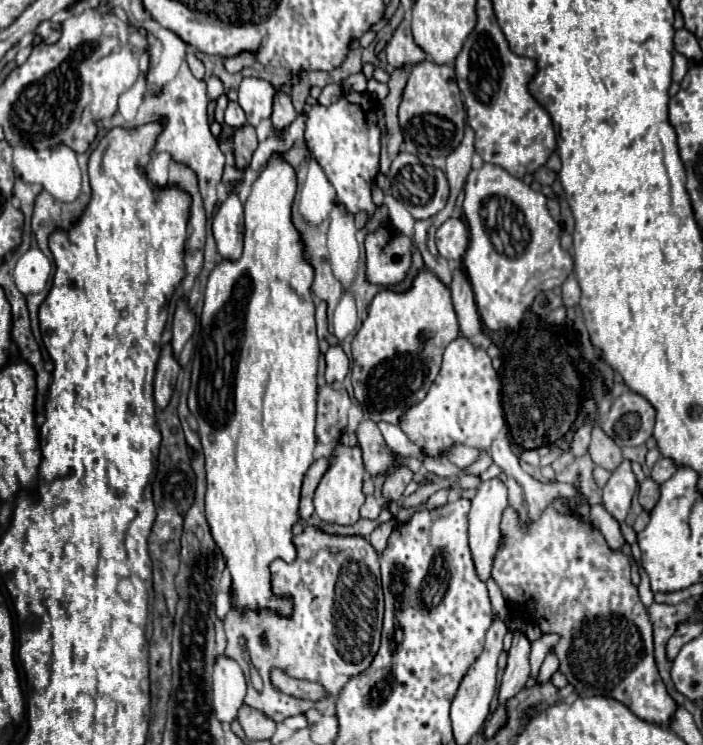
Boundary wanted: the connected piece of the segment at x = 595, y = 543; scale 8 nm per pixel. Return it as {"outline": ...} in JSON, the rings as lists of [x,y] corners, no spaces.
{"outline":[[[552,505],[528,527],[520,527],[518,515],[512,509],[506,509],[502,515],[502,535],[506,537],[506,543],[496,553],[492,577],[496,579],[504,597],[512,599],[512,609],[522,611],[530,599],[536,599],[538,605],[532,619],[542,627],[544,633],[556,631],[562,637],[554,651],[560,659],[560,671],[566,675],[568,683],[576,687],[576,695],[612,697],[624,703],[644,721],[670,725],[672,715],[676,713],[676,703],[666,691],[666,685],[660,679],[654,663],[652,623],[648,619],[646,607],[638,599],[636,587],[630,581],[630,559],[622,551],[610,551],[598,529],[584,523],[576,515],[556,513]]]}

